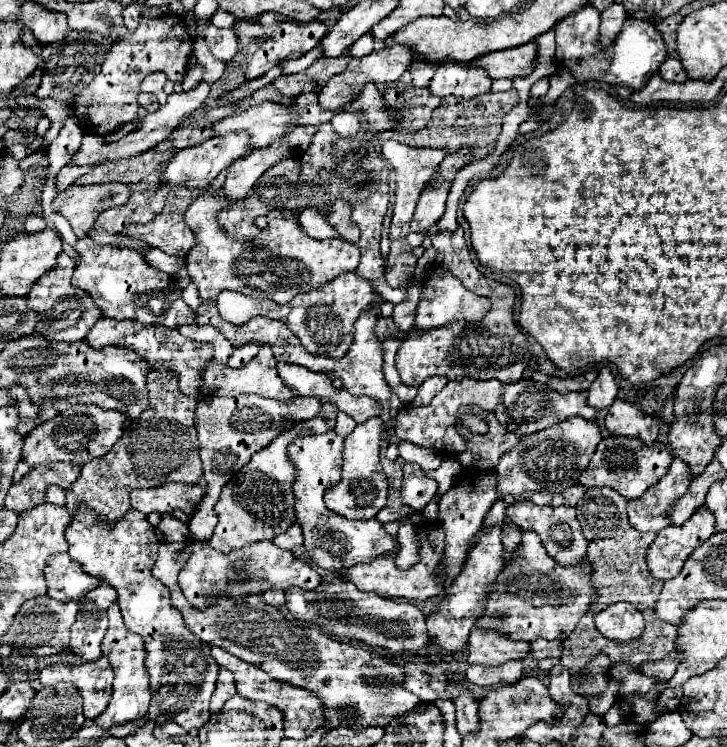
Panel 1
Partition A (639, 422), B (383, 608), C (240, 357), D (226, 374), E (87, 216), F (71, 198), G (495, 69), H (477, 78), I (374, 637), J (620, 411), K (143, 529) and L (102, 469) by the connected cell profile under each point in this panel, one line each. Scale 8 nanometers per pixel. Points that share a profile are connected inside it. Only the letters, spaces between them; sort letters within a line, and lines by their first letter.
A J
B I
C
D
E F
G
H
K
L

